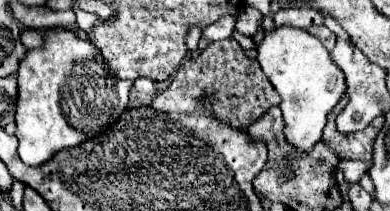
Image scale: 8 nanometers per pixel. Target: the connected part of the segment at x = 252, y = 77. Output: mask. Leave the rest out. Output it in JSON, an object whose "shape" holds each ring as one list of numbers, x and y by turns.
{"shape":[[234,38,210,42,196,60,184,60,168,90,154,96,152,108,158,112,194,114,200,110,200,106,204,106,204,98,212,100,208,104,208,112,234,130,248,130,248,126,256,122,270,106,280,102,278,92,268,82,258,60,248,58]]}

